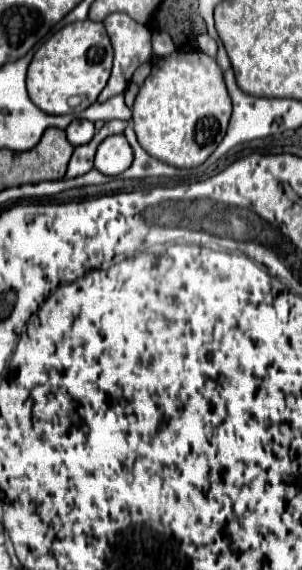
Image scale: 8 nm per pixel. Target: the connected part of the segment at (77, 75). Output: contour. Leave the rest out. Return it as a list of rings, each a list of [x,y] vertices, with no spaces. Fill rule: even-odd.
[[[87,19],[65,25],[35,51],[27,71],[29,97],[41,111],[49,115],[79,113],[97,101],[111,75],[111,63],[113,47],[103,23]],[[71,97],[79,97],[79,105],[75,109],[69,105]]]

